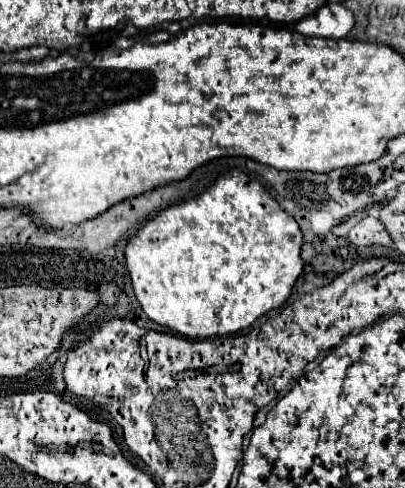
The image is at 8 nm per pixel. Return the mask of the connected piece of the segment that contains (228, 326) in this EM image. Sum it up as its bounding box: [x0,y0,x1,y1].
[126,169,304,339]

